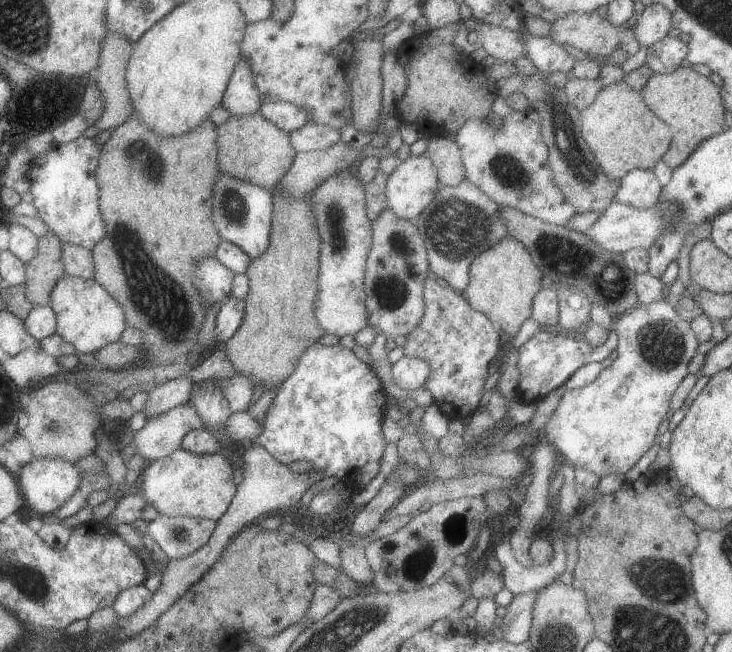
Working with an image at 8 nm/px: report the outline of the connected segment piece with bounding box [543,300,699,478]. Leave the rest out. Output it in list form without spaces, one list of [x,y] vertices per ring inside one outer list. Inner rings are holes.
[[[667,301],[651,304],[639,303],[633,310],[612,318],[611,329],[617,334],[615,358],[608,367],[602,368],[593,382],[574,389],[566,389],[559,398],[557,408],[543,425],[544,444],[565,455],[568,468],[582,468],[599,478],[608,474],[622,475],[629,470],[647,448],[654,446],[657,428],[663,418],[669,417],[669,398],[683,380],[689,360],[699,344],[690,322],[681,320]]]

